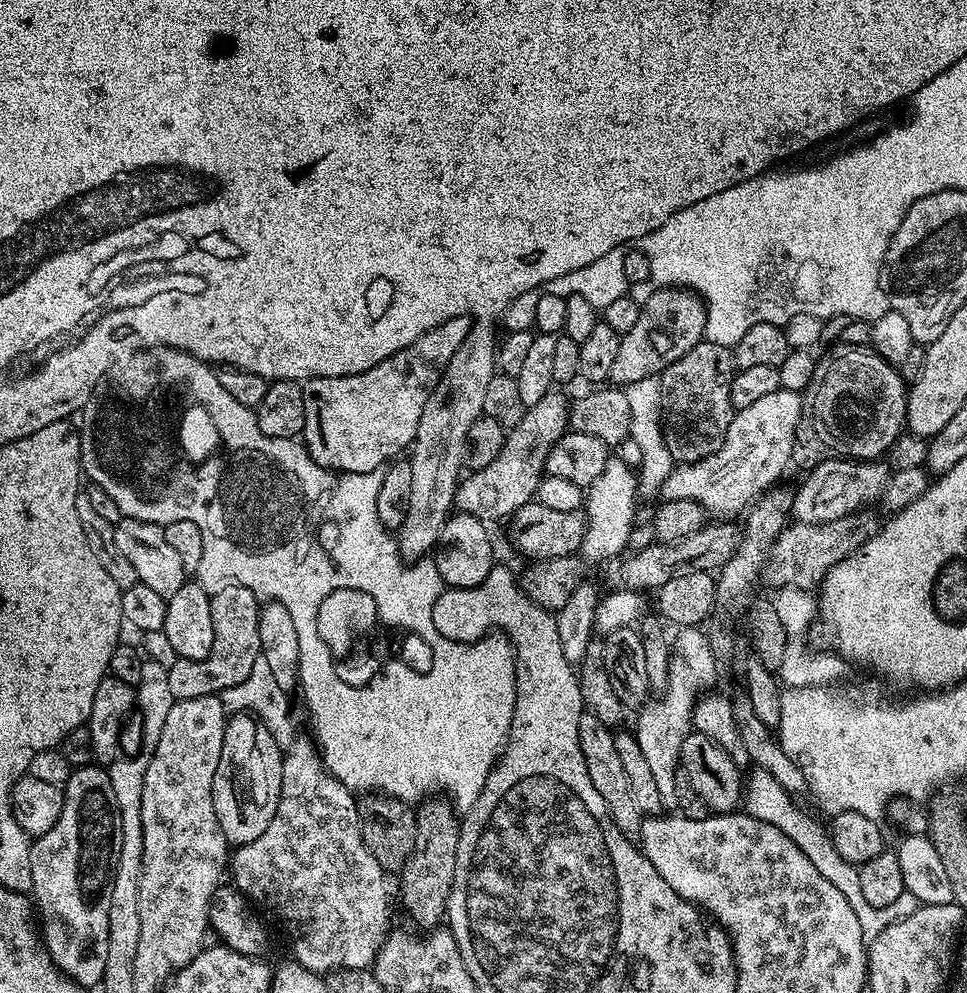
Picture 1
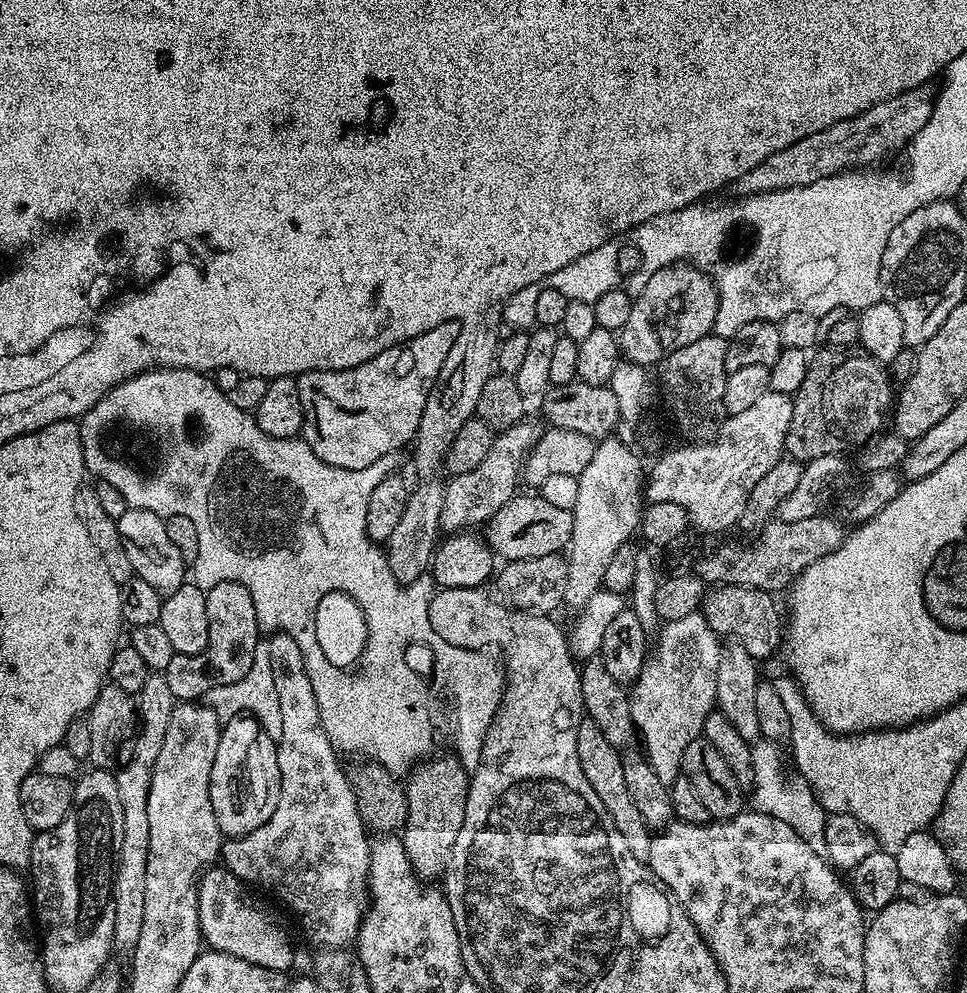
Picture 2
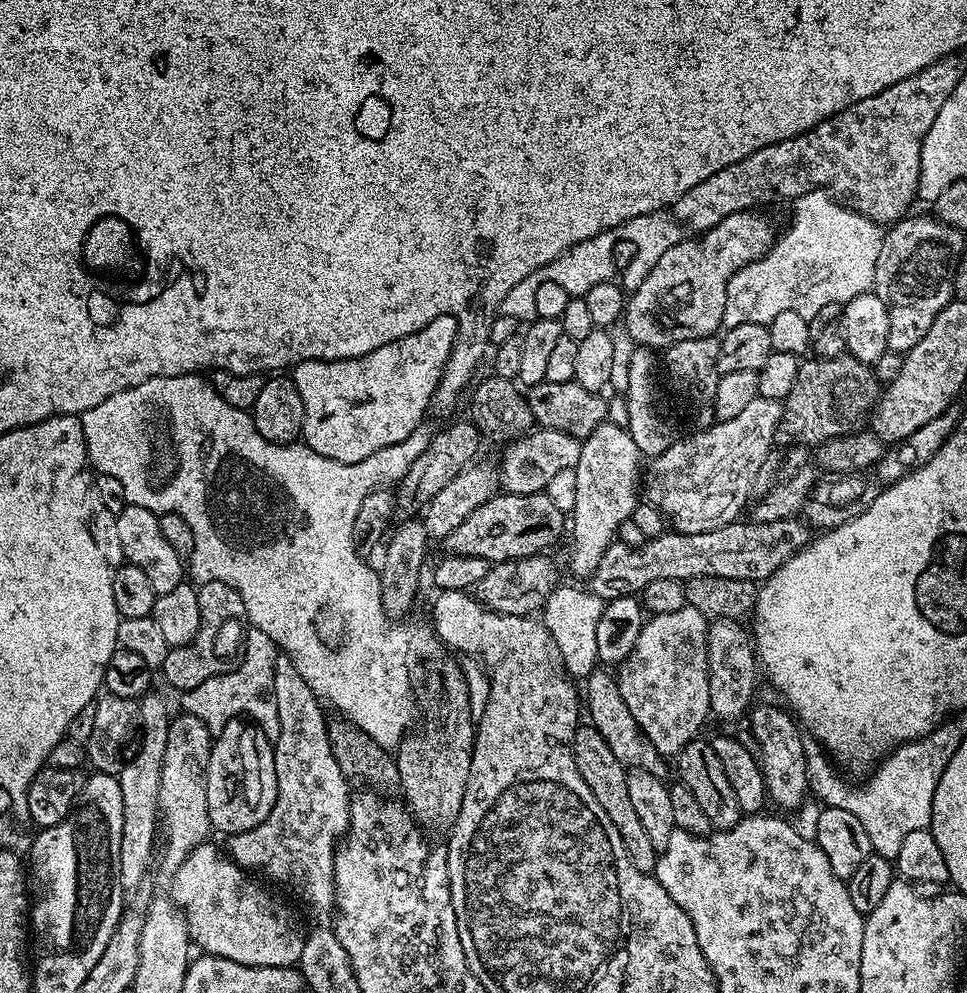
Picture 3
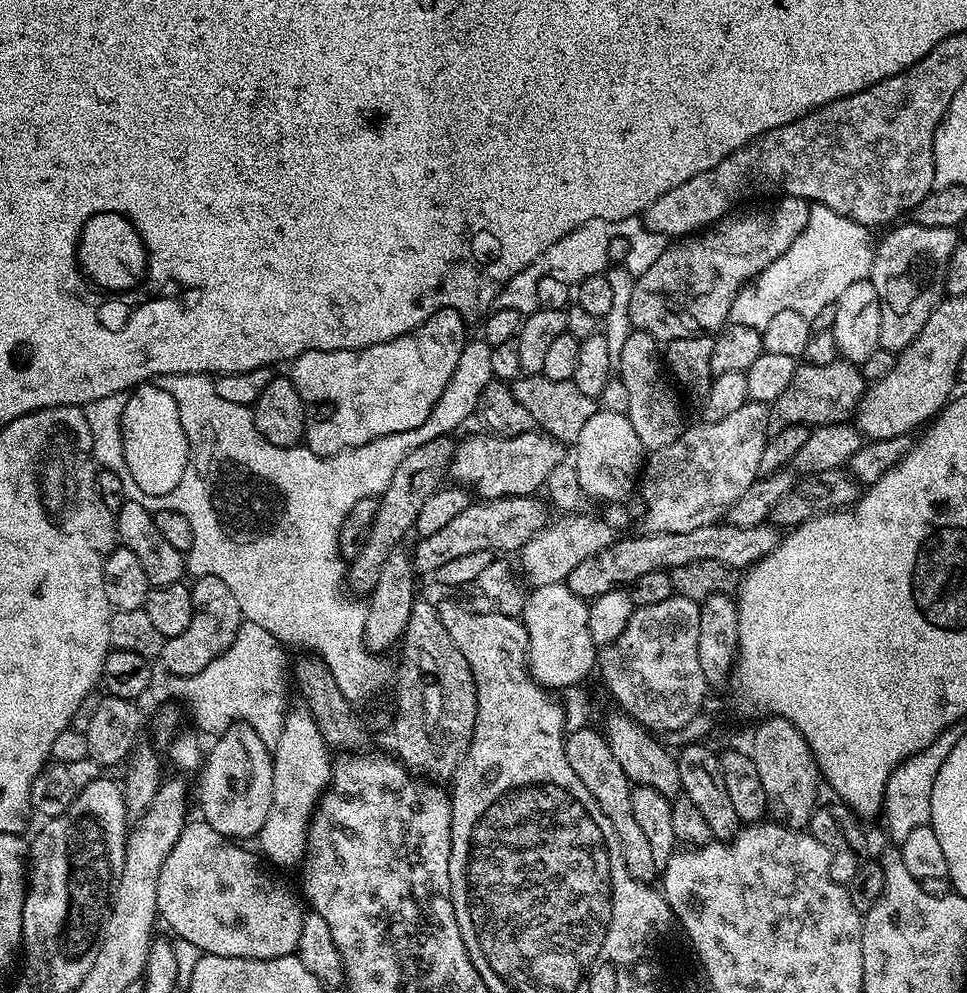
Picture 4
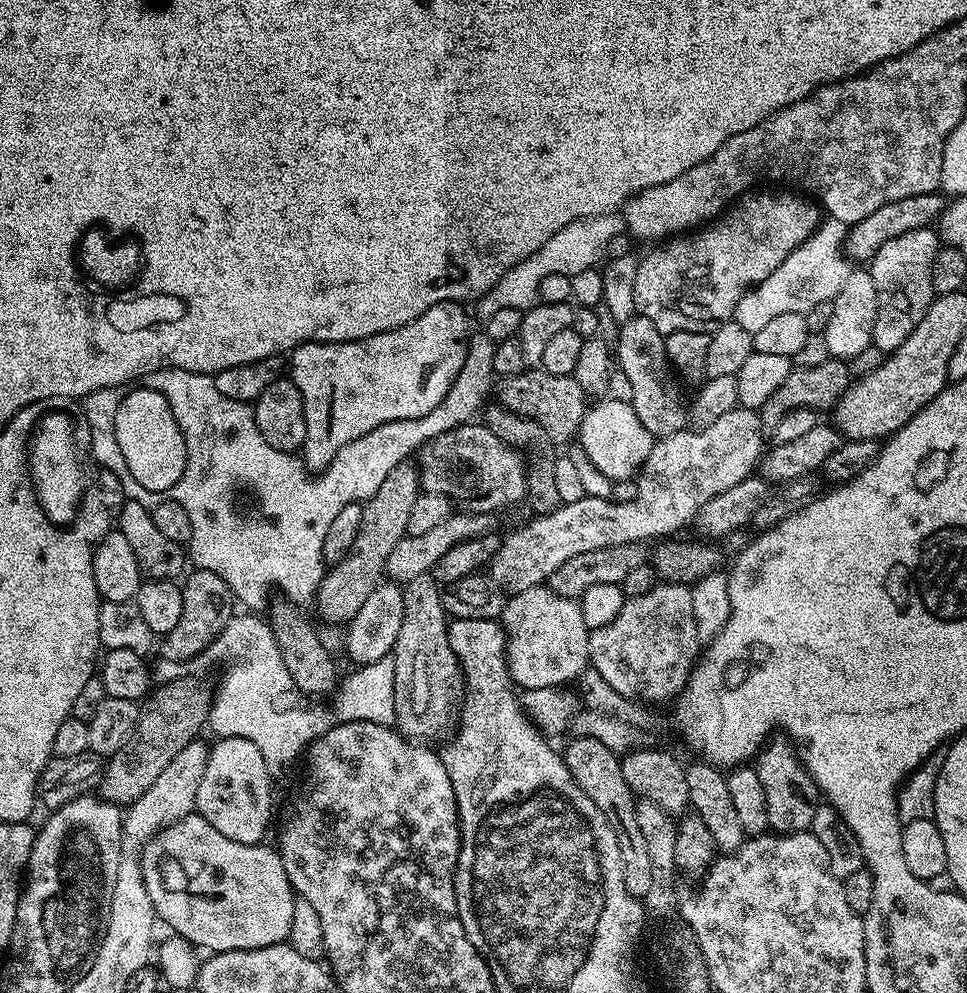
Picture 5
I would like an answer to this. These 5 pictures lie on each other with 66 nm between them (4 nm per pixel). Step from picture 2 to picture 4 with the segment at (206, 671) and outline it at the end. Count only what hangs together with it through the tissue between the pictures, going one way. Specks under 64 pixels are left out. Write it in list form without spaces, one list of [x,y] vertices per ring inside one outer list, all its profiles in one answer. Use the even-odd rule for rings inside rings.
[[[213,576],[199,577],[191,585],[192,617],[190,626],[182,630],[182,634],[165,639],[158,657],[164,663],[164,672],[170,676],[189,676],[206,670],[215,660],[224,655],[225,650],[234,642],[234,634],[238,634],[238,626],[242,622],[242,606],[222,578]]]

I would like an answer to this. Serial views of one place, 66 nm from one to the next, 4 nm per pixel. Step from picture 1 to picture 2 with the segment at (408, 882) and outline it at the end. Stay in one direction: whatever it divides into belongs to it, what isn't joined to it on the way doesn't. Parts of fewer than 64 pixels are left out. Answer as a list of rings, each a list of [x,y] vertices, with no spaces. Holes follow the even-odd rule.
[[[436,759],[421,763],[406,780],[408,820],[402,829],[402,843],[412,863],[412,869],[424,882],[439,881],[448,867],[454,841],[458,839],[458,830],[462,830],[462,818],[466,818],[470,779],[455,759]]]

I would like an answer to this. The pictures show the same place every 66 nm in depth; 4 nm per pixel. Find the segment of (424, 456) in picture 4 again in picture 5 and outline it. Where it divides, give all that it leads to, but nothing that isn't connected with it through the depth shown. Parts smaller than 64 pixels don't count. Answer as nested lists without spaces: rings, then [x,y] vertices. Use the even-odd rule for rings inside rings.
[[[405,462],[394,466],[390,474],[386,474],[382,486],[374,490],[369,500],[363,501],[362,526],[358,526],[358,538],[354,538],[354,546],[342,558],[342,562],[331,565],[324,573],[324,580],[316,591],[315,603],[320,603],[320,616],[328,624],[347,625],[362,610],[366,598],[374,594],[374,590],[385,579],[384,566],[390,558],[390,550],[400,539],[408,535],[410,510],[419,498],[422,489],[417,465]]]

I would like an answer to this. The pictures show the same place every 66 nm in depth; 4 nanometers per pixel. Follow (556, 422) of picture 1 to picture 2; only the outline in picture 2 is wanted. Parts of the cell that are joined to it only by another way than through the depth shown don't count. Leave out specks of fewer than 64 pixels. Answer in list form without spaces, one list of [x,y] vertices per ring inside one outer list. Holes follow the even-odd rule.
[[[531,418],[519,420],[514,426],[503,429],[493,439],[490,454],[478,462],[474,470],[466,470],[466,474],[452,476],[445,483],[442,498],[442,514],[440,526],[445,533],[455,534],[465,530],[475,529],[475,524],[485,525],[506,502],[510,502],[522,484],[522,469],[528,453],[535,448],[542,431],[541,425],[535,424]]]

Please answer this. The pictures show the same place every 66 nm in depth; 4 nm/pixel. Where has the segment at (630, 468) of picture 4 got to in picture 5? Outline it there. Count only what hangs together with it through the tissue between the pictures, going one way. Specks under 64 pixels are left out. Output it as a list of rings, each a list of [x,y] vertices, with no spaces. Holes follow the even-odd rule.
[[[600,398],[596,404],[585,411],[578,433],[579,447],[583,448],[587,458],[598,471],[611,482],[619,482],[635,477],[646,462],[654,443],[654,437],[639,420],[626,401]]]

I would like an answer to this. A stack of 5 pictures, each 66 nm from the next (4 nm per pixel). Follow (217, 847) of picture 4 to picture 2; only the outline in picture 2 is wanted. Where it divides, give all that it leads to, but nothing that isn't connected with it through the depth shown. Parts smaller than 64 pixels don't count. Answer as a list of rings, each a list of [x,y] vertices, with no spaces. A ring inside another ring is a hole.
[[[213,866],[198,881],[200,901],[198,922],[203,943],[213,952],[230,954],[262,966],[266,970],[287,973],[292,964],[292,944],[282,921],[276,917],[271,903],[263,904],[261,897],[243,880],[223,866]]]

